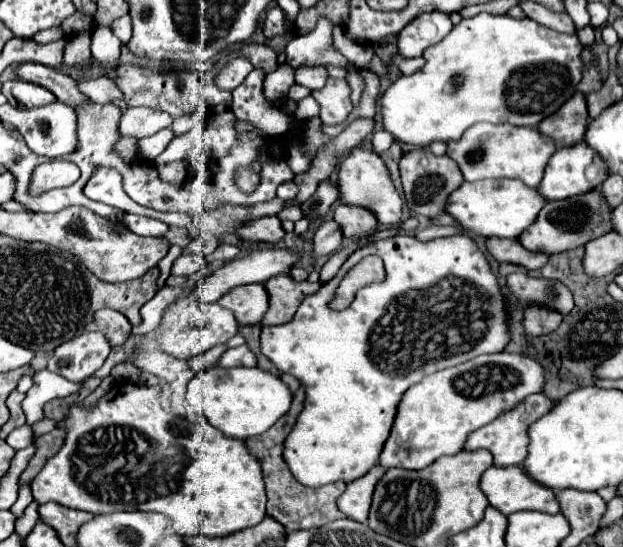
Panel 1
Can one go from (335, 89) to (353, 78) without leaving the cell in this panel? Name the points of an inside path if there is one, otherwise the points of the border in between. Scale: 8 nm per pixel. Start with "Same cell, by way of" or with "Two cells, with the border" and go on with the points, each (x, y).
Two cells, with the border (346, 80), (347, 84), (349, 85), (349, 90), (351, 92), (351, 100), (353, 106)

